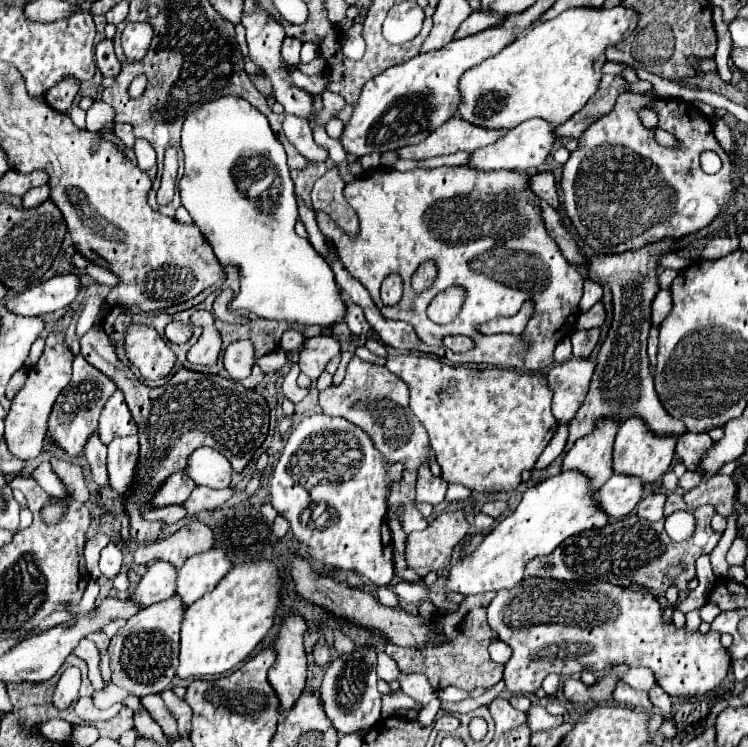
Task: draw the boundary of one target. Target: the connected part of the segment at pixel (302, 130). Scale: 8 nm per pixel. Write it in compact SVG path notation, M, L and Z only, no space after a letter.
M287 114L283 120L283 132L301 156L305 156L313 162L325 162L327 160L327 152L313 142L313 132L309 126L309 120Z

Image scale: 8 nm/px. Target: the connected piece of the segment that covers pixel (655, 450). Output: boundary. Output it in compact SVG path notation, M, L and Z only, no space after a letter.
M633 416L633 418L629 418L621 424L621 428L617 432L617 438L615 438L615 450L613 450L615 472L635 474L635 476L641 476L643 480L647 480L647 484L655 484L657 478L661 474L665 474L671 466L673 452L675 452L675 442L677 442L677 436L653 434L645 426L645 422L641 422L641 418Z

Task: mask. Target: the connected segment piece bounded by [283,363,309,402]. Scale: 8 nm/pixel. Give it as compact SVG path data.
M297 363L290 364L290 370L285 380L283 380L283 394L293 400L293 402L301 402L307 394L309 394L309 388L301 388L297 384L297 378L299 376L300 369Z

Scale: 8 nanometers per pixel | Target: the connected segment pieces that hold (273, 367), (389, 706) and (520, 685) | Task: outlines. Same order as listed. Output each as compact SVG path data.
M275 348L273 352L269 352L269 354L265 354L265 356L261 356L261 358L257 360L257 366L259 366L265 374L277 372L277 370L281 370L285 364L287 364L287 354L285 354L283 348Z
M403 690L391 692L391 694L382 695L381 717L388 718L395 715L399 710L409 710L413 706L417 706L417 702L413 698L409 698Z
M525 578L515 588L497 592L495 600L487 608L489 626L499 634L499 640L513 648L513 656L505 664L503 674L505 686L513 694L533 694L541 688L547 674L573 676L585 670L605 670L607 664L617 662L651 668L657 684L669 696L699 696L721 684L731 666L731 656L719 640L721 634L713 630L707 634L689 634L685 628L677 630L673 624L663 624L661 614L663 610L659 608L657 598L647 590L631 590L615 584L559 582L551 578Z

